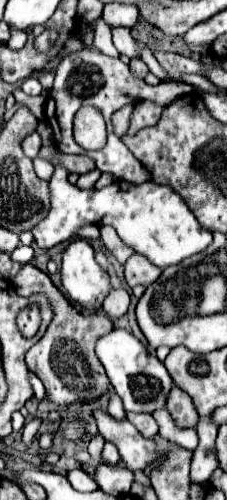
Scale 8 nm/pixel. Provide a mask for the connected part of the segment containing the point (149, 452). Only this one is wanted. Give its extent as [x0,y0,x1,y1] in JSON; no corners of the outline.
[94,410,158,470]

